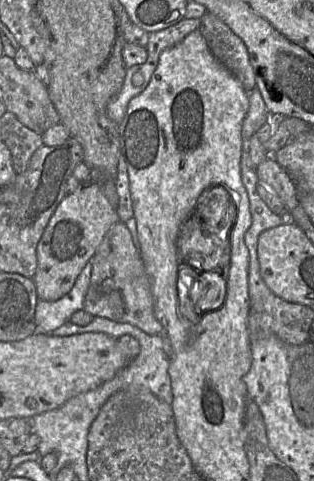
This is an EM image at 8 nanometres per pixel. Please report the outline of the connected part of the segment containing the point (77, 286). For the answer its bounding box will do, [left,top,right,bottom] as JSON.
[34,262,92,333]

